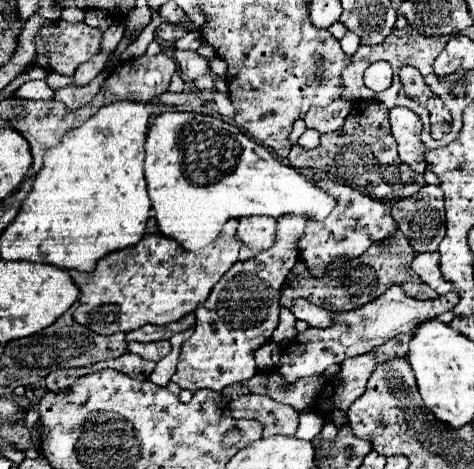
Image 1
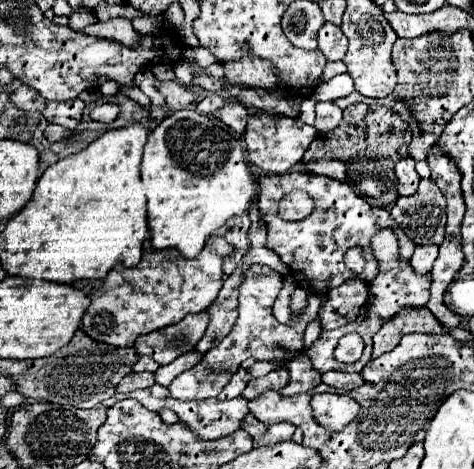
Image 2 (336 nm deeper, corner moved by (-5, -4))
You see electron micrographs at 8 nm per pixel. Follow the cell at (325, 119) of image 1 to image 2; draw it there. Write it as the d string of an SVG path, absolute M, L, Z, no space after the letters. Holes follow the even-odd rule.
M319 102L317 104L317 118L315 118L315 128L317 132L329 132L331 128L339 126L341 122L341 110L333 102Z

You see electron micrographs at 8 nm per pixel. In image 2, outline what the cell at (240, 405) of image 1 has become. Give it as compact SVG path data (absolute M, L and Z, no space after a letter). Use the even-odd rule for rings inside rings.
M247 414L241 428L253 438L253 446L273 446L285 440L291 440L295 426L289 422L279 424L261 424L253 414Z

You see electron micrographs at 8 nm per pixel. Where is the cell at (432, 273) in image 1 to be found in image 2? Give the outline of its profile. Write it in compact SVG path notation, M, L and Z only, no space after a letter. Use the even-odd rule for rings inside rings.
M417 246L409 262L417 274L425 274L431 272L435 258L437 258L437 246Z

